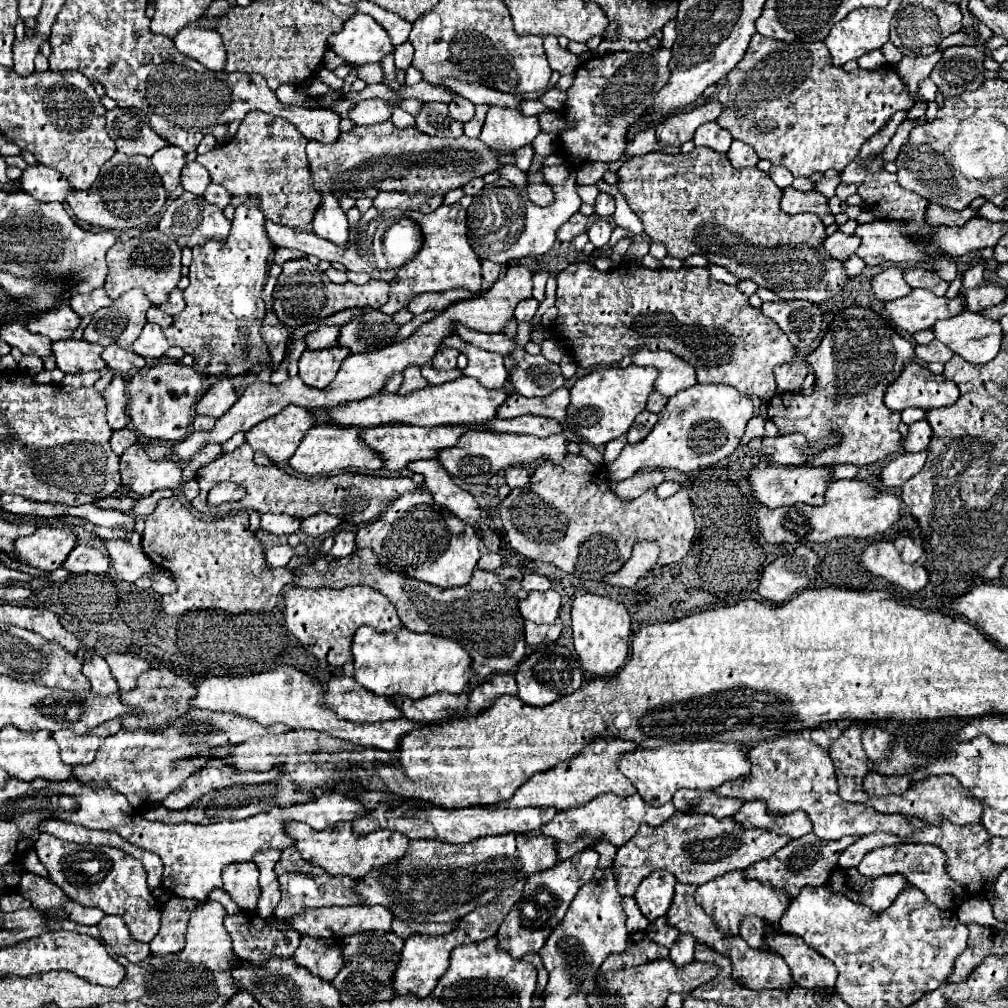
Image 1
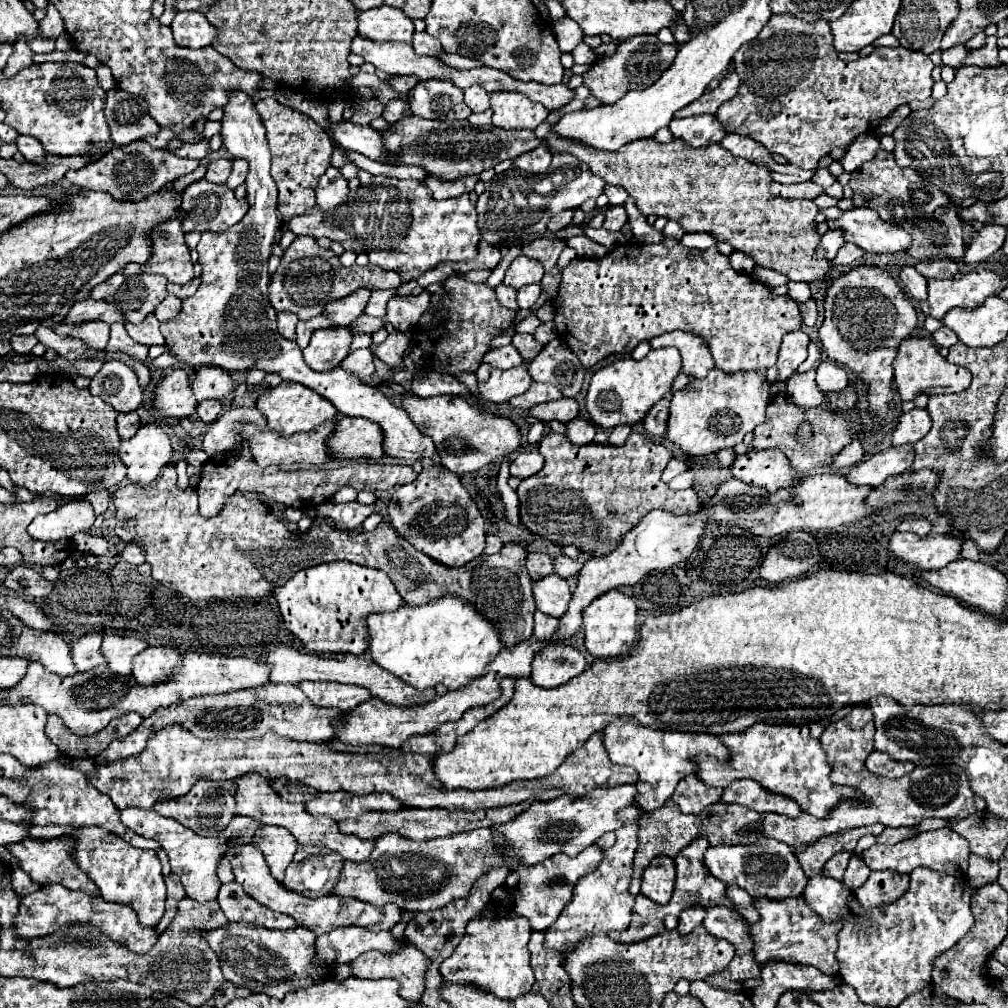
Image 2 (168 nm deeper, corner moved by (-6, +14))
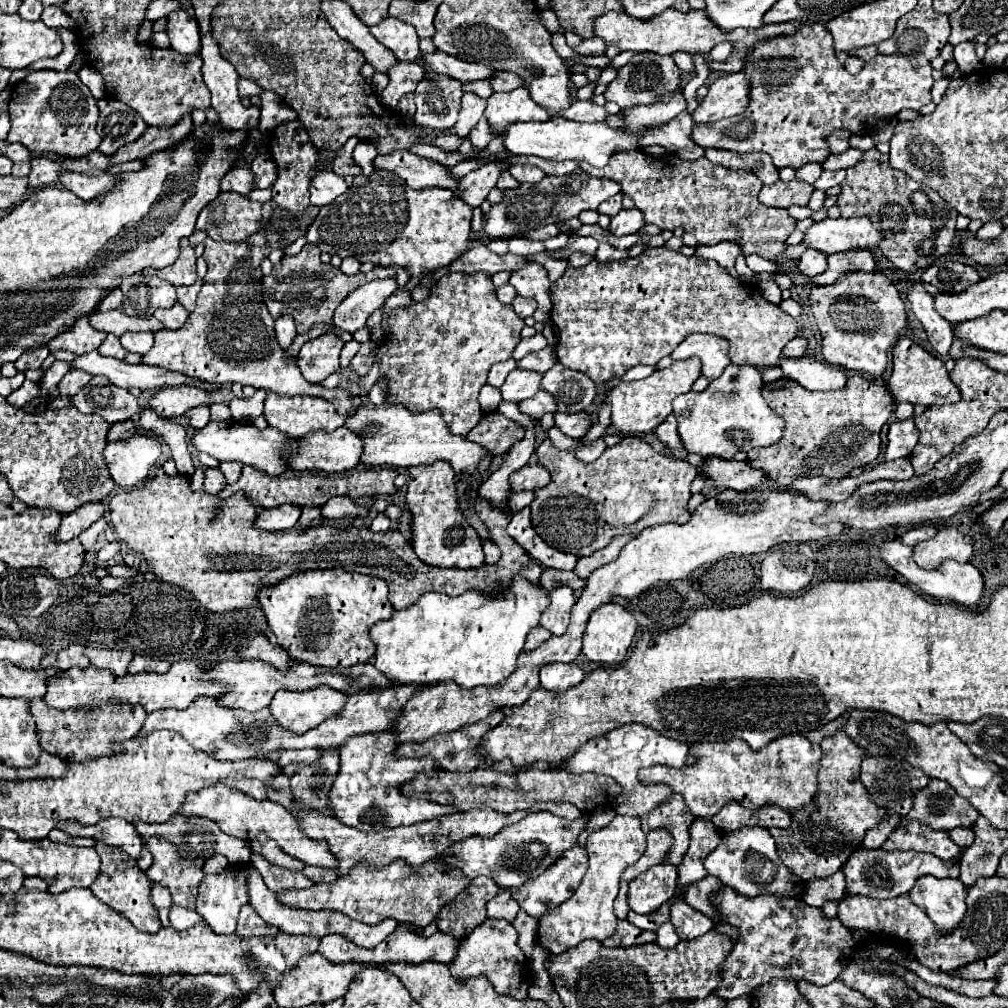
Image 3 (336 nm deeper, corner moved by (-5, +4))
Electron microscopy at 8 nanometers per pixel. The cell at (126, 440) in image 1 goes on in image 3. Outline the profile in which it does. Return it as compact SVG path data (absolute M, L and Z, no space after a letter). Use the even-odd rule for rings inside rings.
M121 421L117 425L111 425L107 439L109 441L123 441L123 439L133 437L135 433L137 433L137 429L135 429L135 423L133 421Z

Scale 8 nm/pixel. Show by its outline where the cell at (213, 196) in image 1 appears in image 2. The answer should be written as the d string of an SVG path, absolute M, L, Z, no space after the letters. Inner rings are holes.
M234 159L234 169L232 169L232 173L230 173L226 185L228 185L230 189L236 189L238 185L244 183L244 179L246 179L246 161Z

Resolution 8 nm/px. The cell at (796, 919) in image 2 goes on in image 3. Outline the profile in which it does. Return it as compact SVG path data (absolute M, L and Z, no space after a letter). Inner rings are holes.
M723 887L717 895L717 909L725 923L733 923L741 931L729 959L725 959L721 987L715 991L723 999L751 995L753 989L771 979L805 979L815 985L829 985L851 959L855 947L849 927L837 917L829 919L819 907L811 907L803 899L777 899L775 895L745 899L731 887Z

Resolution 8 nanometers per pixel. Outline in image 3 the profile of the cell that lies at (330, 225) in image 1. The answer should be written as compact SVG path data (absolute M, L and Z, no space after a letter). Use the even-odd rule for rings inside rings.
M333 171L315 173L313 179L311 179L311 187L309 187L311 203L317 205L317 207L333 203L345 191L347 191L347 185L345 185L343 177L335 175Z

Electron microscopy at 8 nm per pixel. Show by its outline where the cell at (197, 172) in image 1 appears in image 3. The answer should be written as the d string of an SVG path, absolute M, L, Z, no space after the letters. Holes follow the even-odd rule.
M233 167L221 179L221 191L235 191L239 195L247 195L251 189L253 187L249 167Z

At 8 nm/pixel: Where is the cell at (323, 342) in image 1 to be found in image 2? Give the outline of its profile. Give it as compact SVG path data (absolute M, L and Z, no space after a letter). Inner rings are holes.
M358 289L358 293L350 293L350 297L342 297L342 301L332 301L326 305L324 313L336 327L344 327L364 313L370 293L372 289Z

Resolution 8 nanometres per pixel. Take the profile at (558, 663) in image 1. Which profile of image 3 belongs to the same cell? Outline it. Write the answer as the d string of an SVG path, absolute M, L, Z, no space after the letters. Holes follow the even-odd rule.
M549 663L539 671L541 687L553 693L565 693L583 681L585 673L575 663Z

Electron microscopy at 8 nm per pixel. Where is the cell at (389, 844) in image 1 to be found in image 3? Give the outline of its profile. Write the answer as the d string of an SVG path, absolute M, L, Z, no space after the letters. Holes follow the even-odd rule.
M215 783L211 787L203 787L201 791L189 793L185 803L181 805L179 813L209 817L219 823L221 831L225 831L227 835L239 837L239 839L243 839L243 833L247 835L247 839L255 839L259 833L265 833L265 835L269 835L269 839L275 839L287 855L297 857L305 865L331 867L331 869L339 867L337 857L331 853L329 845L325 841L313 841L311 837L307 837L305 831L301 827L297 827L295 815L291 815L285 807L281 807L279 803L273 803L273 801L257 801L237 789L227 787L225 783Z

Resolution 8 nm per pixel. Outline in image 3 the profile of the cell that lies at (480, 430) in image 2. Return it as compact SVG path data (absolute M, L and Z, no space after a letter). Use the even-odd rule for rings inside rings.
M367 403L357 409L357 419L345 421L345 427L363 435L365 465L379 465L379 467L393 465L393 467L409 469L415 465L431 465L435 461L447 461L451 469L457 473L457 477L465 479L475 473L475 469L487 455L493 457L493 453L483 445L473 443L467 437L453 435L439 409L413 413L407 407L401 407L399 403L383 403L383 405ZM361 423L381 423L385 431L381 431L381 435L365 435L365 431L361 431Z

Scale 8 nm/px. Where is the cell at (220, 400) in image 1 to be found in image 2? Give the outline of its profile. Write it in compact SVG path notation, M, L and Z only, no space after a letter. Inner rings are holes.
M200 367L190 383L198 401L224 399L234 391L234 379L220 367Z

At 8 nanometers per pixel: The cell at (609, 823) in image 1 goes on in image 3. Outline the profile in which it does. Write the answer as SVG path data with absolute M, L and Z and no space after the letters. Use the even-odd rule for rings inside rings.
M537 811L537 813L529 813L519 823L501 829L495 837L463 839L461 843L449 847L449 851L445 851L441 859L449 865L461 867L469 879L475 879L477 875L485 875L501 883L503 887L511 889L533 879L551 863L555 863L567 849L575 847L581 831L585 829L585 823L587 817L583 815L575 821L565 821L549 811Z

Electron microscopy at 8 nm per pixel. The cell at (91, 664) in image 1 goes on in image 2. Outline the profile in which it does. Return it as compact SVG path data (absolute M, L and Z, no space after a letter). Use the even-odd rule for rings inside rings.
M88 633L78 641L70 643L70 655L76 665L76 671L88 671L100 665L108 665L100 653L100 643L102 643L102 635L98 633Z

